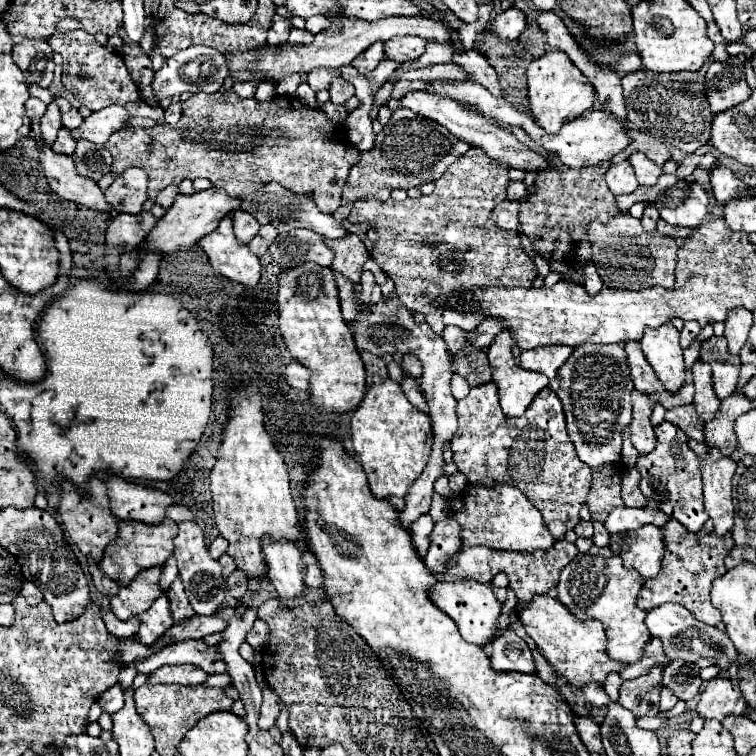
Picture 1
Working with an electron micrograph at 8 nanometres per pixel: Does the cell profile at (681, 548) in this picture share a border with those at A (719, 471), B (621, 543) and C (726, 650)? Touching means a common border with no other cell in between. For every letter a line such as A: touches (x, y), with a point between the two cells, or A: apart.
A: touches (714, 531)
B: touches (662, 555)
C: touches (687, 609)

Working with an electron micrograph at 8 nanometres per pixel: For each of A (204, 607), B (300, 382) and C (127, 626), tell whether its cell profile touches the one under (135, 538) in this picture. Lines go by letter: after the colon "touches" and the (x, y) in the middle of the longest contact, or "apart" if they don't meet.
A: touches (174, 539)
B: apart
C: apart

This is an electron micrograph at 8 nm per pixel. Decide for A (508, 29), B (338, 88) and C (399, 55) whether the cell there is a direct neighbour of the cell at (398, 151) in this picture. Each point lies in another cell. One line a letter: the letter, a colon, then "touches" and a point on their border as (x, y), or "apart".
A: apart
B: apart
C: apart

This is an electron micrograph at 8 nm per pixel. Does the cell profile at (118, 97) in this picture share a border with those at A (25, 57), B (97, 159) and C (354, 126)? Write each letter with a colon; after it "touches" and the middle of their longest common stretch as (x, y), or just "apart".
A: touches (50, 46)
B: apart
C: apart

